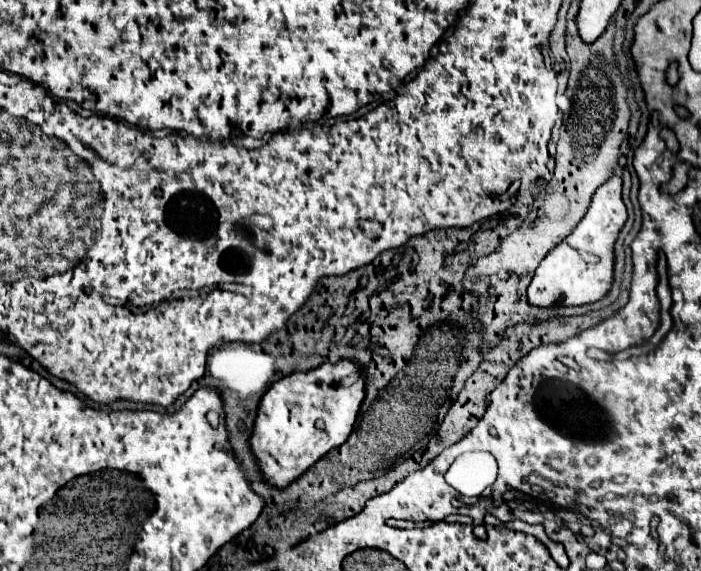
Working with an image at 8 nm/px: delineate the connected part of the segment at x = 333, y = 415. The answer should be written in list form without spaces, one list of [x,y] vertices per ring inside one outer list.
[[[352,361],[324,363],[312,371],[292,373],[272,383],[258,405],[250,437],[250,449],[258,461],[264,483],[284,489],[328,451],[340,447],[352,433],[362,399],[364,371]]]

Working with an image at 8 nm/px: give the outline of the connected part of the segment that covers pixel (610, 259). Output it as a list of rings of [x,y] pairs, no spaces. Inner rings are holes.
[[[616,173],[594,193],[588,213],[572,235],[544,257],[528,285],[528,303],[536,307],[574,307],[604,299],[614,281],[614,243],[624,223],[626,205],[622,201],[622,177]]]

